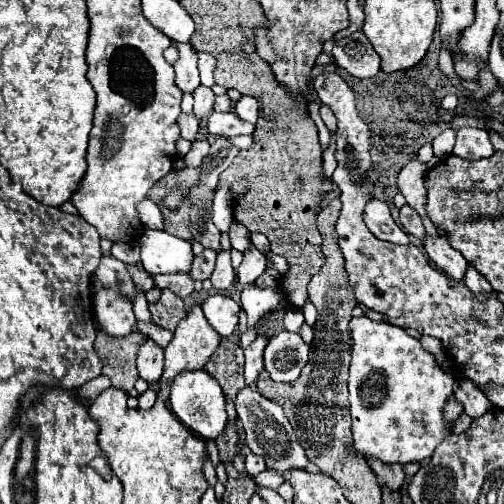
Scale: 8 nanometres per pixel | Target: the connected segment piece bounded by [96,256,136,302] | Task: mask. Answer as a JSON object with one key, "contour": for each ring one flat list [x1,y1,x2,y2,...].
{"contour":[[102,256,100,266,96,270,96,278,104,288,110,288,122,296,126,296,130,302,136,296,136,286,128,274,128,268,124,262,116,260,114,256]]}

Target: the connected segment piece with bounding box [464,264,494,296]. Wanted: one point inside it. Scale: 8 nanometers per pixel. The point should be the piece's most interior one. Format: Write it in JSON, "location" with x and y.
{"location":[474,280]}

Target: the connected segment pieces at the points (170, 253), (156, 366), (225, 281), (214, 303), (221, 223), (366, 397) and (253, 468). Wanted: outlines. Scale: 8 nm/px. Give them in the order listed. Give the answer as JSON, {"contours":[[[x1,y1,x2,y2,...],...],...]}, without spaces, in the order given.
{"contours":[[[146,230,140,238,142,264,152,276,188,274,192,270,192,242,172,236,166,230]],[[146,338,138,348,138,374,148,384,158,382,164,368,164,350,152,340]],[[220,252,220,254,218,254,218,258,216,258,216,268,214,268,210,280,212,280,212,286,214,286,216,290,228,290,228,288,234,284,236,272,234,272,234,268,232,268,232,264,230,264,230,252]],[[210,294,204,298,202,302,202,312,206,316,206,320,210,322,210,326,224,338,232,336,236,326,238,326,238,312,240,306,224,296,224,294]],[[224,185,214,196,212,204,212,222,220,230,220,234,228,234,232,226,232,200,230,200,230,186]],[[358,316,350,320,352,332,352,362,350,362,350,414,352,414,352,434,354,450,364,458,378,458,384,464,406,464,422,462,430,458,436,446,452,434,452,424,444,418,444,406,452,396,454,376,444,372,436,358,426,352,420,340,406,334,404,328,392,326,388,322,376,322,368,316]],[[246,450,246,470,250,472,250,476,256,476,256,474,260,474,264,468,266,468,266,462,264,462,264,458,262,458,262,456,256,456,256,454,252,454,250,450]]]}

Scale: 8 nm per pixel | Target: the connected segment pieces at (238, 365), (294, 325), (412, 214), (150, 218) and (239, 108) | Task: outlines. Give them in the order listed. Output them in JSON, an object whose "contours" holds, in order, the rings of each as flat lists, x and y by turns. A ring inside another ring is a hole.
{"contours":[[[222,340,218,350,214,352,214,358,210,358,210,362,206,364,206,370,220,382,224,394,234,400,238,390,244,386,244,352,238,342]],[[288,308,286,310,286,316,284,316,284,328,288,332,298,332,304,324,304,316,302,316,302,310,292,310]],[[404,204,404,206,400,208,400,222,402,222,404,230,406,230,410,236,414,236,414,238,418,238,418,240,422,240,422,238,426,236,426,230,424,230,424,224,422,224,420,214,418,214,414,208,410,208,408,204]],[[146,200,146,202,142,202,142,206,138,206,138,210,140,210,144,228,164,228,162,208,158,204,154,204,152,200]],[[242,96,238,102,236,102,236,114,254,124,254,120,258,120,258,102,252,98,252,96]]]}

